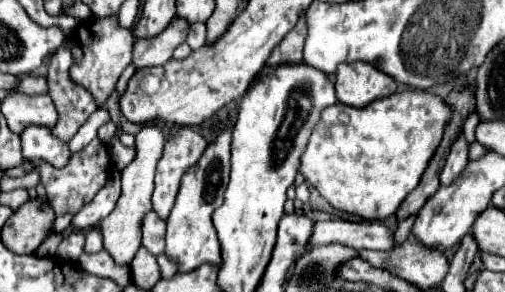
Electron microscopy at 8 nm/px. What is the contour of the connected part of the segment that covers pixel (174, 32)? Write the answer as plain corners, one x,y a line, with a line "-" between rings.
175,17
169,25
167,31
161,31
155,39
139,39
133,47
133,63
137,69
141,67
153,67
153,65
163,65
171,59
173,51
177,45
185,43
183,31
187,31
189,23
185,19

